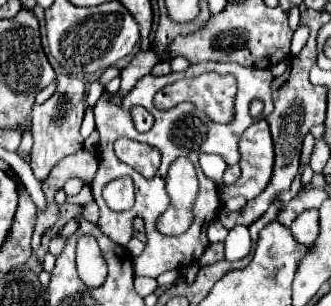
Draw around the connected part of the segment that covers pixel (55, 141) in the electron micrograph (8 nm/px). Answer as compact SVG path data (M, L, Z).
M57 76L57 90L55 94L41 106L33 108L31 118L31 132L33 132L33 150L31 150L31 168L37 180L45 180L51 168L65 156L75 154L83 148L83 138L79 134L81 120L85 114L85 84L81 78L75 76Z

